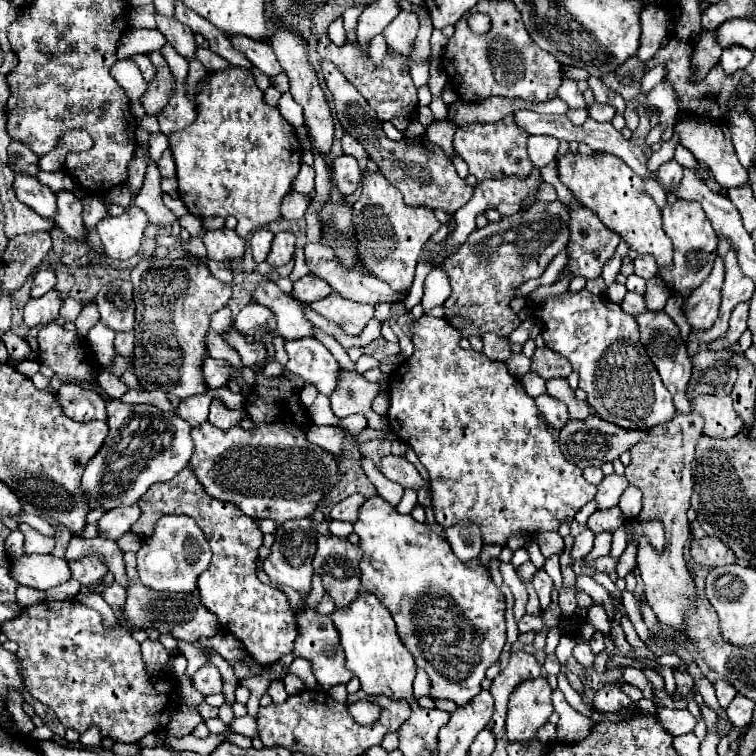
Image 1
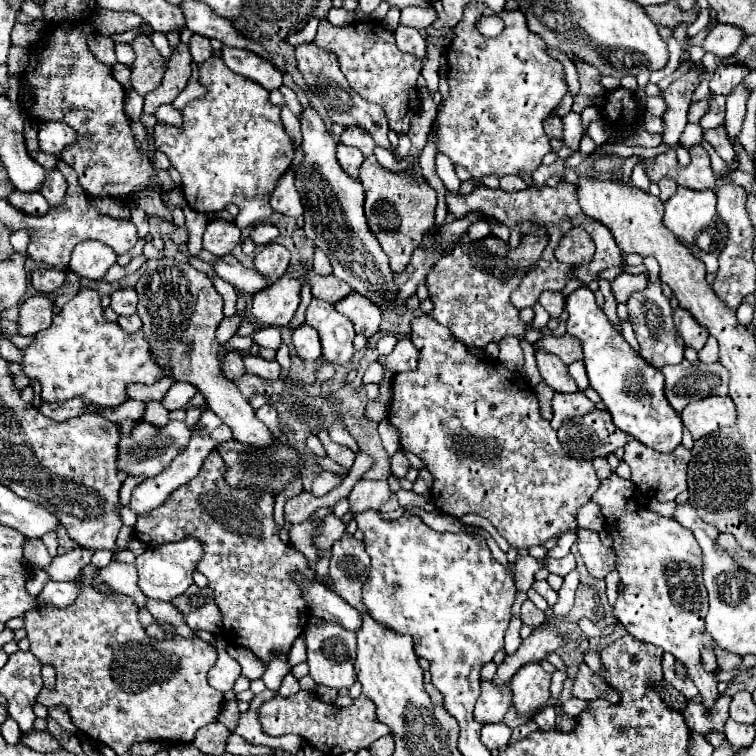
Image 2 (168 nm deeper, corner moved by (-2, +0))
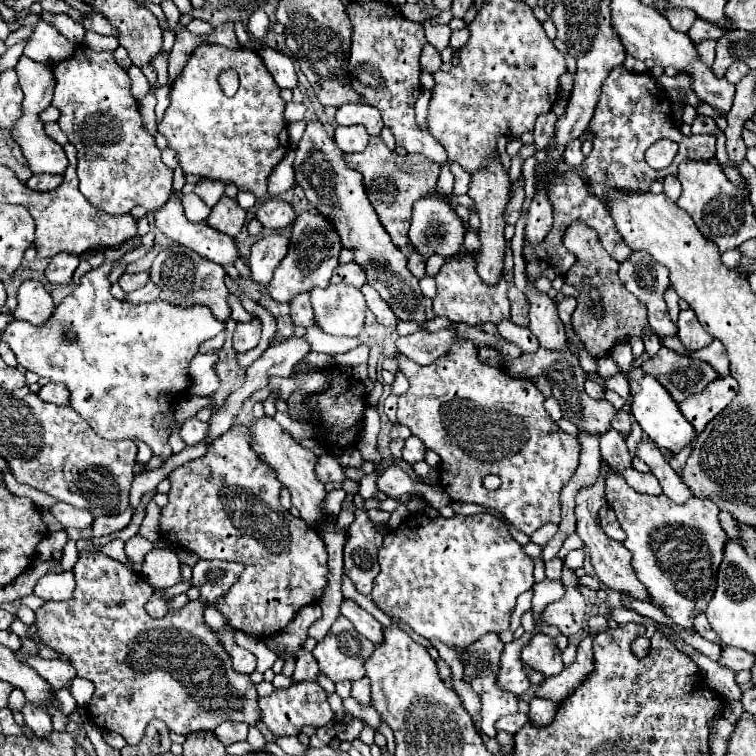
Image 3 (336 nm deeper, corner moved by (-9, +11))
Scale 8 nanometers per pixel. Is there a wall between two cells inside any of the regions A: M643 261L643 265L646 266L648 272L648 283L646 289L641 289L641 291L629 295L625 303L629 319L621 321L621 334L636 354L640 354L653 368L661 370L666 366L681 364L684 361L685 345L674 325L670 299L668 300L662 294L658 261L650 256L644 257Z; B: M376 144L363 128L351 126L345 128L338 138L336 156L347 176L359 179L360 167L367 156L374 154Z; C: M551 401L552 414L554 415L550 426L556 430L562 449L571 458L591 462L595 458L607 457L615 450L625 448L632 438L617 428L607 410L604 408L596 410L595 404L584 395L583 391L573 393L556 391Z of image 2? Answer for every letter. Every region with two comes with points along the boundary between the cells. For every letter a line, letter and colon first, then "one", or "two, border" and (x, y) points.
A: two, border (628, 319), (631, 321), (635, 339), (639, 345), (639, 353)
B: two, border (338, 142), (355, 147), (364, 157)
C: two, border (595, 410), (590, 410), (583, 415), (568, 419), (557, 431)

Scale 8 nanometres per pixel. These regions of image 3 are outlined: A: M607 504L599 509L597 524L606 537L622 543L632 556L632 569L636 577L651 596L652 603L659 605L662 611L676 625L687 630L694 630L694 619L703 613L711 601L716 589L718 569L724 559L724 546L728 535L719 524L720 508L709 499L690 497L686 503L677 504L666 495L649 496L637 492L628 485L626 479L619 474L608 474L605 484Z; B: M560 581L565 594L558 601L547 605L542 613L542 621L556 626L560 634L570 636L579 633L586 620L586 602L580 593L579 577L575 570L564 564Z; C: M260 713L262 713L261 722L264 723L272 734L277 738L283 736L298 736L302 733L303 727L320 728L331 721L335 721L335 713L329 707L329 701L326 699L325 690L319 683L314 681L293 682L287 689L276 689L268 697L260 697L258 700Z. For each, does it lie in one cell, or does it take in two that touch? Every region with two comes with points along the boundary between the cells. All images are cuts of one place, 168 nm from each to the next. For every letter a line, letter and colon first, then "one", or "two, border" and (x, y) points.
A: two, border (607, 503), (625, 534), (622, 543)
B: one
C: one

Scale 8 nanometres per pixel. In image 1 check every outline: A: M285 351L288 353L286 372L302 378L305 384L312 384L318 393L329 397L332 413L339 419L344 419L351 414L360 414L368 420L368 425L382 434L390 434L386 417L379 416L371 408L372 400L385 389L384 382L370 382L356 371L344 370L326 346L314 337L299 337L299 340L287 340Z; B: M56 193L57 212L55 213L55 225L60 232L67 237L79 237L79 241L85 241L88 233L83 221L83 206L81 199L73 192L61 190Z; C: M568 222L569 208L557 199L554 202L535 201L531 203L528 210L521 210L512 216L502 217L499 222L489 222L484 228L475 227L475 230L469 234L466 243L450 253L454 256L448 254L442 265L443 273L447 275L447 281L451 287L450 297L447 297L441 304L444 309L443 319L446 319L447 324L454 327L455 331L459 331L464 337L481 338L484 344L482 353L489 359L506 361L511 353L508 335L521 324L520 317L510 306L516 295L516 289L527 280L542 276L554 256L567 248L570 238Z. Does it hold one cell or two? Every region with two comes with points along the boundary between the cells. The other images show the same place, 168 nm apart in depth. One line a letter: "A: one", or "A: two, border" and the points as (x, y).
A: two, border (340, 367), (337, 372), (337, 382), (329, 396)
B: one
C: two, border (481, 337), (486, 331), (492, 331), (507, 338)

